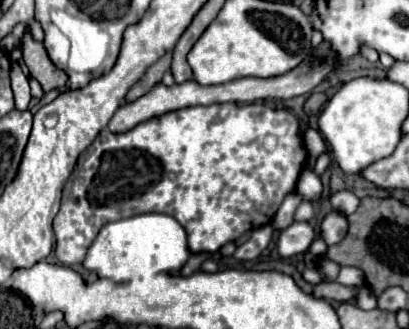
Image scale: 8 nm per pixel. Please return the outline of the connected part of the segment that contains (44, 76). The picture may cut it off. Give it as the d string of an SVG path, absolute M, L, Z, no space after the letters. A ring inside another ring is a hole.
M29 33L23 35L21 51L23 51L23 61L29 73L39 81L45 93L49 93L51 89L63 89L67 85L67 75L51 63L43 43L33 41Z

